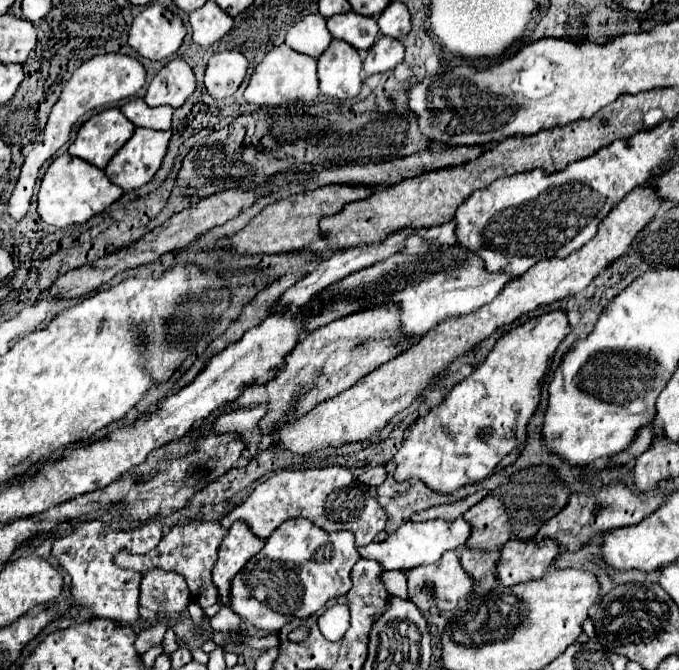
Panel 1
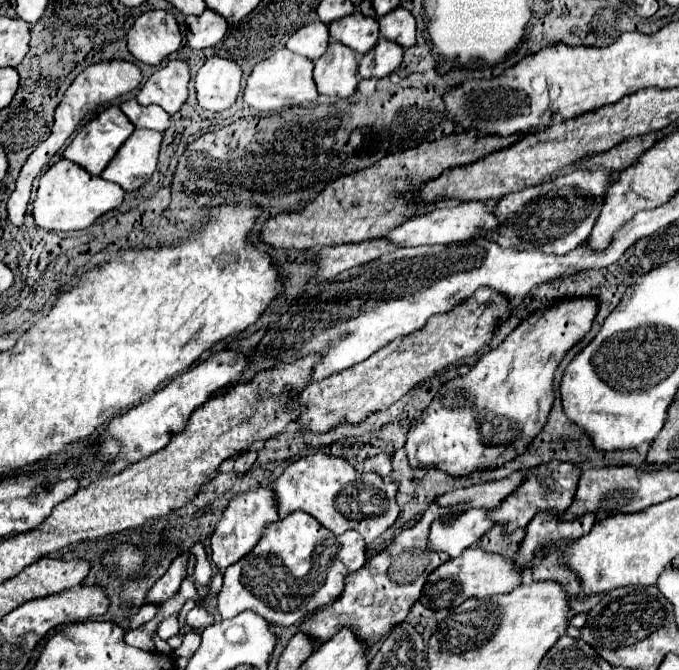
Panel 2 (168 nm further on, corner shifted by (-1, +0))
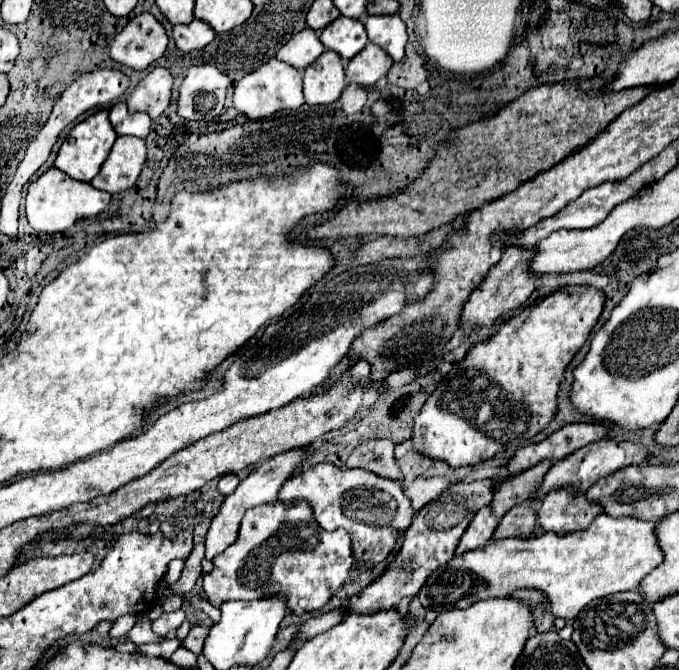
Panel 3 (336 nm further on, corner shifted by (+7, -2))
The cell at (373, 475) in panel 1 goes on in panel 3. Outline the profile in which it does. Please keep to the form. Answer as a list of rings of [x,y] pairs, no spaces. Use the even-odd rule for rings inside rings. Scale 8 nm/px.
[[[391,440],[361,442],[347,458],[347,468],[363,468],[383,478],[399,478],[399,466],[393,458],[395,444]]]

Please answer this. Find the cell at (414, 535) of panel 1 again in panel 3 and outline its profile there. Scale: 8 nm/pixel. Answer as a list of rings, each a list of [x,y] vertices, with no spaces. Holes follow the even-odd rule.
[[[489,506],[481,508],[481,510],[473,516],[469,528],[465,530],[465,536],[461,536],[455,554],[459,556],[459,554],[463,554],[463,552],[467,552],[467,550],[477,550],[479,546],[487,544],[487,542],[491,540],[493,530],[497,528],[497,524],[499,524],[499,518],[495,518],[495,516],[491,514],[491,508],[489,508]]]

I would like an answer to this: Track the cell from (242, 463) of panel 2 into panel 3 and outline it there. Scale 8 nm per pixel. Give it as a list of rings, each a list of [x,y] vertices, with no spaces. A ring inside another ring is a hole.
[[[225,474],[225,476],[221,476],[221,480],[219,480],[219,486],[217,486],[217,490],[221,492],[221,494],[231,494],[235,488],[237,488],[237,484],[239,484],[241,480],[239,480],[239,476],[237,474]]]

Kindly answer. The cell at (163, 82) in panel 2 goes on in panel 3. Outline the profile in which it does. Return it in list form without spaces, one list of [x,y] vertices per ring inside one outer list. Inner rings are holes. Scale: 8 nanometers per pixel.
[[[153,68],[129,94],[129,112],[147,112],[153,120],[159,118],[171,102],[173,76],[165,68]]]

